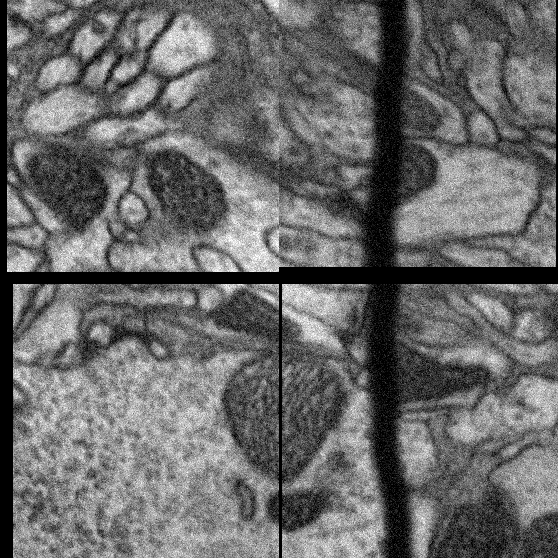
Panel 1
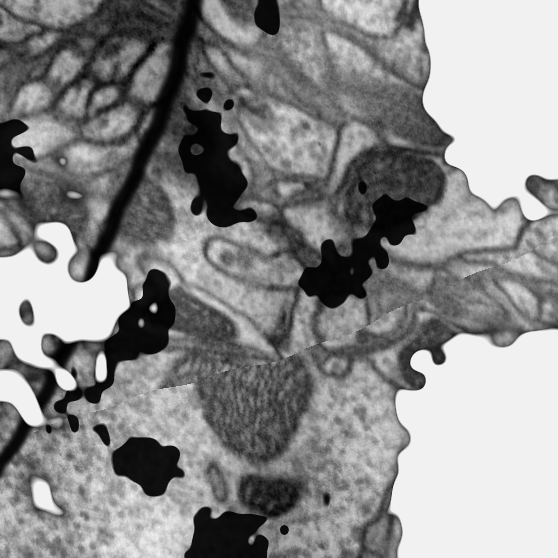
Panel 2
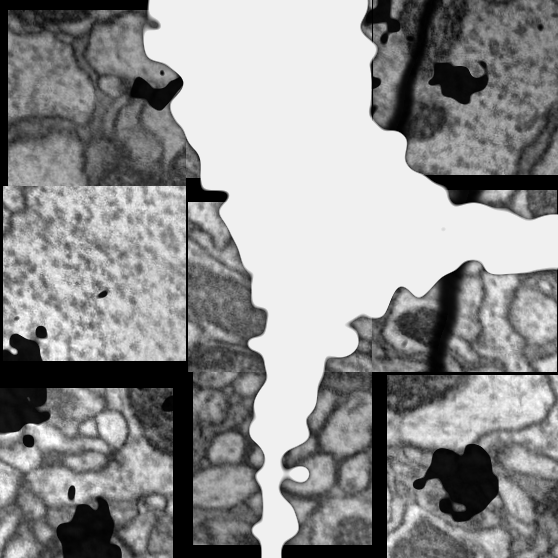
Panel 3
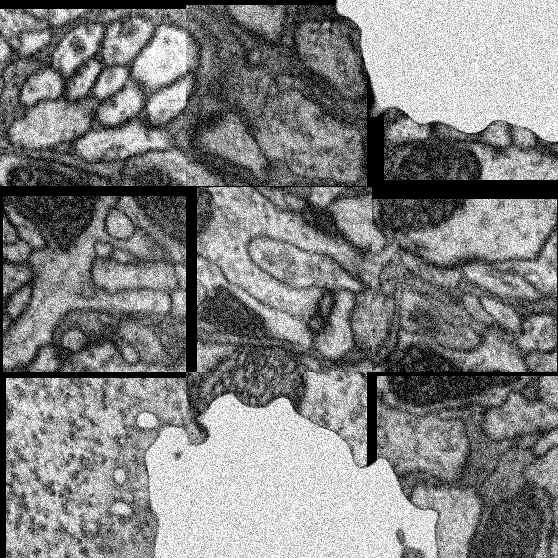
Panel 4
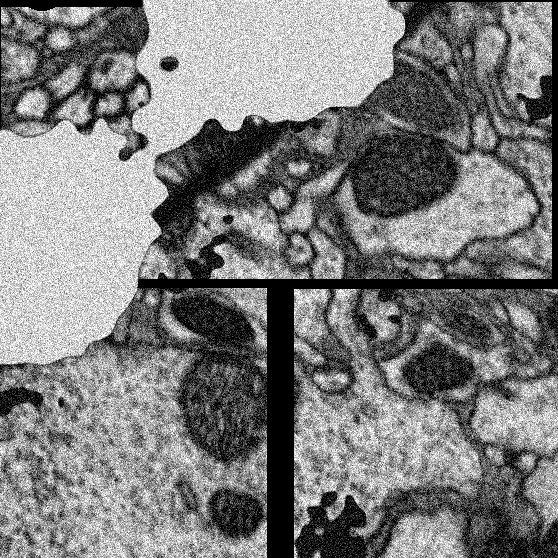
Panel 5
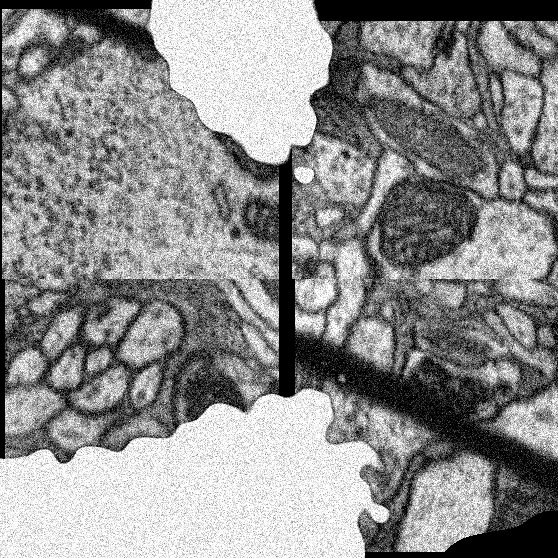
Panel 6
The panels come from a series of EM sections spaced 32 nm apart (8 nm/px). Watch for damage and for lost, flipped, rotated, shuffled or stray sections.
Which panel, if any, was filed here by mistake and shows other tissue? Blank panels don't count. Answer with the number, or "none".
none

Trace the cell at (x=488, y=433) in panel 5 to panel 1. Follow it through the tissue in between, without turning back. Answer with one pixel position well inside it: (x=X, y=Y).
(x=536, y=403)

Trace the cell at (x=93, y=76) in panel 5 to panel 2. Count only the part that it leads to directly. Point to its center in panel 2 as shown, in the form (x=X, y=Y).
(x=114, y=60)

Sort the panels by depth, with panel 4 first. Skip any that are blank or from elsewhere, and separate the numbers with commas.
4, 1, 2, 6, 3, 5

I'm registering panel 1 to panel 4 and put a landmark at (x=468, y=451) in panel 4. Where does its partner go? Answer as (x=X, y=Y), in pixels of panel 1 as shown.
(x=433, y=454)

